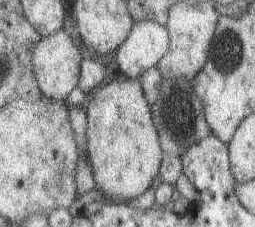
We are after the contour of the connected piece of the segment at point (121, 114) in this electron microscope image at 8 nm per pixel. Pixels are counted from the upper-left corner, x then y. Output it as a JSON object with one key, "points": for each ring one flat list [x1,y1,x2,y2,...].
{"points":[[141,77,114,80,94,94,89,104,89,158,95,170,97,188,102,191,102,201,106,204,129,204,130,201,146,194,150,188,157,187,167,152,155,120,155,111,148,102]]}

